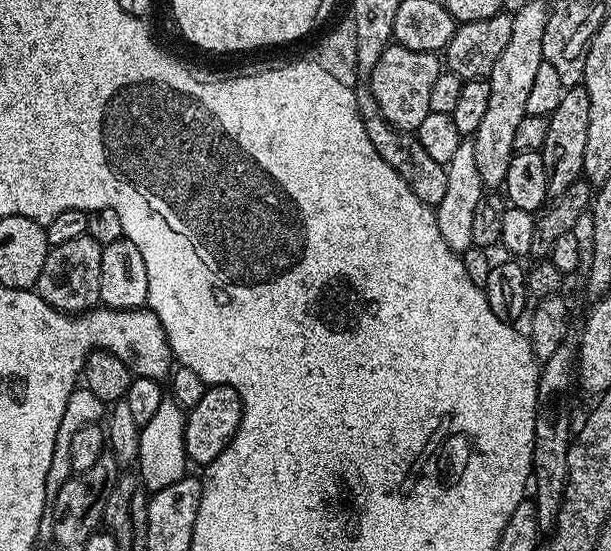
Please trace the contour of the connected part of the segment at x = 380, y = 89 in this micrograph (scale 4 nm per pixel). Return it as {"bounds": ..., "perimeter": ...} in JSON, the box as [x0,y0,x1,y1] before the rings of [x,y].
{"bounds":[368,42,440,133],"perimeter":[[[396,42],[383,48],[374,69],[368,74],[370,96],[378,107],[377,115],[399,132],[417,133],[420,122],[424,122],[431,112],[428,94],[432,94],[432,82],[436,82],[439,71],[440,60],[435,53],[413,52]]]}

